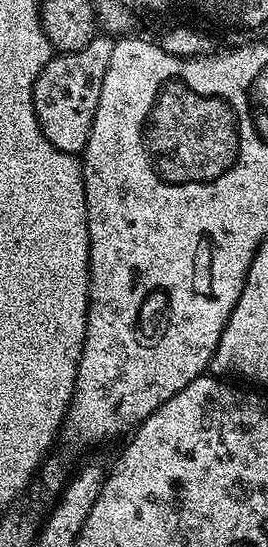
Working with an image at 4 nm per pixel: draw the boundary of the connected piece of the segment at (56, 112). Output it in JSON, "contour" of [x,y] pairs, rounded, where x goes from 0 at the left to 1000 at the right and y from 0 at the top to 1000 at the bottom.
{"contour":[[[354,66],[325,84],[284,95],[205,97],[149,132],[127,155],[127,203],[164,249],[224,278],[302,283],[343,241],[343,219],[373,190],[373,154],[388,154],[388,132],[418,110],[429,71]]]}

